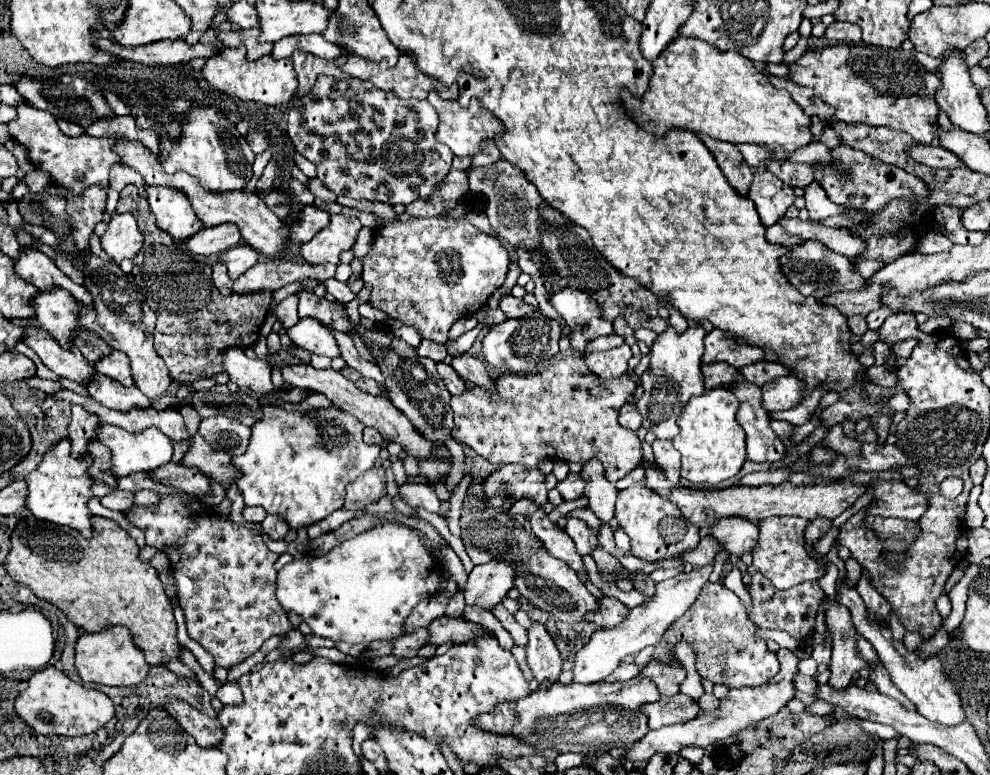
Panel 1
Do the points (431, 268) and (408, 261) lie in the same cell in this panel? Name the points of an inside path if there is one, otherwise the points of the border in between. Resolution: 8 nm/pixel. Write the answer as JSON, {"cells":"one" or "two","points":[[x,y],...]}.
{"cells":"one","points":[[419,262]]}

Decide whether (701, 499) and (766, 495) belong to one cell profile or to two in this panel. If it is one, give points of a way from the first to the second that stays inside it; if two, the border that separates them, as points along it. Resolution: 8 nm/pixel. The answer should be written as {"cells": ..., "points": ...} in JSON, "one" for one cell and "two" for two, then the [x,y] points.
{"cells":"one","points":[[733,496]]}

